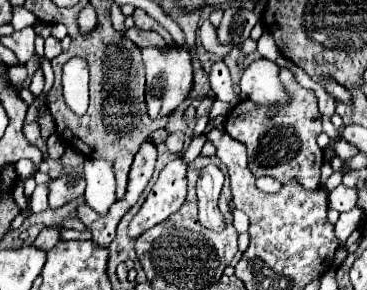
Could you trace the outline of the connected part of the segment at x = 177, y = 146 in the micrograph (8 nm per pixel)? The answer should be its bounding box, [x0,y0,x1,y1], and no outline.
[165,131,185,155]

